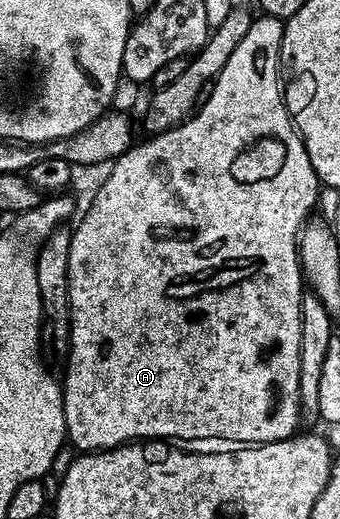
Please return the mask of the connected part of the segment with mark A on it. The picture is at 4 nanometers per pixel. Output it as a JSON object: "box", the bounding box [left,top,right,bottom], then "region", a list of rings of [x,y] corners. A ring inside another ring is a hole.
{"box":[61,16,321,450],"region":[[[256,16],[245,39],[241,39],[233,55],[229,55],[229,63],[221,67],[202,104],[182,125],[148,136],[148,141],[132,144],[126,153],[115,158],[110,166],[111,174],[96,191],[87,214],[78,218],[79,226],[74,226],[69,251],[71,352],[65,362],[67,378],[62,378],[61,388],[67,441],[76,450],[117,449],[140,439],[174,439],[180,442],[214,437],[241,445],[264,445],[296,436],[300,428],[299,352],[305,282],[303,270],[299,267],[299,234],[312,216],[311,208],[319,197],[321,182],[313,171],[313,163],[309,163],[303,139],[295,130],[287,114],[287,105],[283,102],[279,64],[283,27],[284,22],[280,18]]]}

